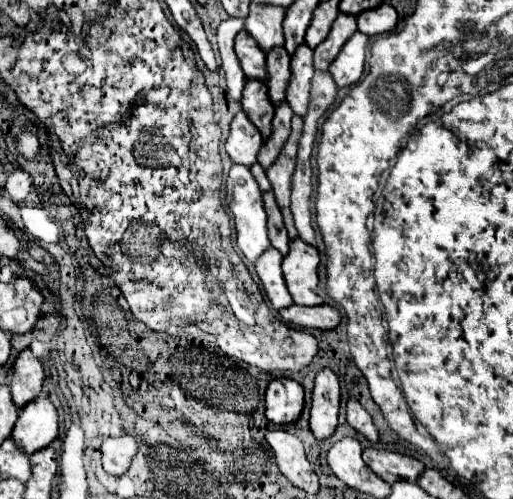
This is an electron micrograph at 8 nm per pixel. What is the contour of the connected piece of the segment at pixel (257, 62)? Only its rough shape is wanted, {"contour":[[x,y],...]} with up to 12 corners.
{"contour":[[247,31],[235,37],[235,51],[247,79],[267,81],[265,53]]}

